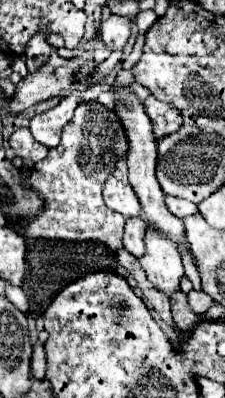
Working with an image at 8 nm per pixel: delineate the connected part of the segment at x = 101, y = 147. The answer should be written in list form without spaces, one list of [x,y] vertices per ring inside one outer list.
[[[98,101],[80,103],[74,111],[74,117],[64,125],[62,129],[62,141],[58,147],[52,147],[48,151],[48,157],[38,161],[30,173],[30,189],[36,191],[44,205],[40,209],[40,215],[34,219],[20,223],[18,229],[26,239],[64,239],[64,241],[98,241],[104,243],[110,249],[122,247],[122,235],[124,235],[124,223],[126,219],[110,211],[102,203],[102,187],[108,179],[108,171],[116,169],[116,159],[128,155],[128,137],[124,131],[124,125],[120,123],[120,117],[116,111],[100,105]]]

